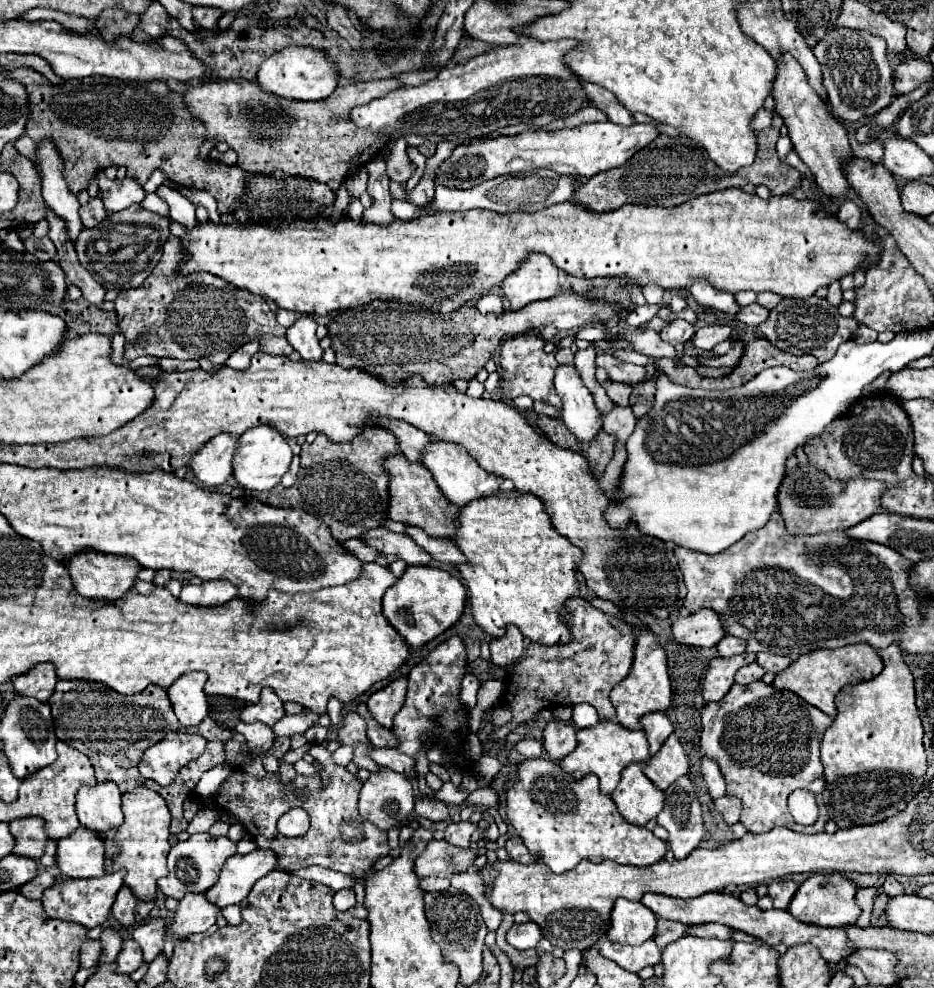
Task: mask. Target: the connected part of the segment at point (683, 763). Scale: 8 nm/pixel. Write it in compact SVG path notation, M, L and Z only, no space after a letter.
M674 734L664 742L660 752L654 754L644 768L644 774L660 790L666 790L674 780L678 780L686 772L688 772L688 760L682 750L682 744Z

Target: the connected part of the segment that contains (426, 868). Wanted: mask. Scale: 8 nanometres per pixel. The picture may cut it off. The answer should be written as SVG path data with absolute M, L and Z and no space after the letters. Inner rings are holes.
M430 840L426 850L416 858L416 874L420 878L450 878L466 872L474 864L476 856L478 854L470 848L456 848L446 840Z

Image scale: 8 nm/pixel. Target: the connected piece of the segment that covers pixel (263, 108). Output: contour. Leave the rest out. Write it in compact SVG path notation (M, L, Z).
M240 78L240 80L222 80L222 82L220 82L220 80L216 80L216 82L214 82L214 80L208 80L208 82L190 82L190 84L186 84L186 90L182 92L182 98L184 98L184 104L186 104L186 108L190 110L190 114L192 114L198 122L202 122L202 124L206 126L206 140L226 142L232 150L236 150L236 152L238 152L238 164L242 164L242 170L246 170L246 172L250 172L250 174L278 174L278 176L280 176L280 174L294 174L294 176L308 176L308 178L314 178L314 180L318 180L318 182L328 184L332 190L338 190L340 184L348 178L350 168L354 166L354 170L356 170L356 168L360 166L364 154L366 154L366 160L368 160L368 156L374 158L374 156L382 150L382 140L380 140L378 136L366 134L366 130L358 130L358 128L350 122L350 110L352 110L354 106L366 104L366 102L370 102L370 100L374 100L374 98L382 98L382 96L386 96L388 92L396 90L398 86L402 86L402 82L396 80L396 78L370 80L370 82L354 82L354 84L348 84L348 86L338 86L338 88L334 90L334 94L330 94L330 98L324 98L324 100L318 100L318 102L294 102L294 100L288 100L288 98L278 98L276 94L266 94L266 90L262 90L262 88L258 86L258 82Z

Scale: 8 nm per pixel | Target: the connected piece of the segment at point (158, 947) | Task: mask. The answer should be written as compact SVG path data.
M150 918L134 930L134 940L140 944L144 952L144 962L152 962L162 952L164 938L166 938L164 918Z

